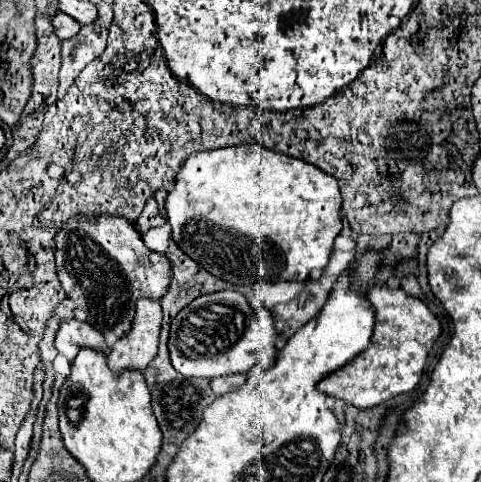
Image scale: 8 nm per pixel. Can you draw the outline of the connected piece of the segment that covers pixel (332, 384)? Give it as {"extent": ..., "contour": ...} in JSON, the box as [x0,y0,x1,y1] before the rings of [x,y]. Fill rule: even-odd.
{"extent":[319,285,443,409],"contour":[[[377,285],[367,293],[367,297],[377,309],[371,345],[355,361],[351,361],[351,365],[337,369],[319,383],[319,391],[359,409],[373,409],[395,395],[413,391],[423,375],[429,351],[443,333],[441,321],[427,309],[427,305],[417,297],[407,295],[403,289]]]}

